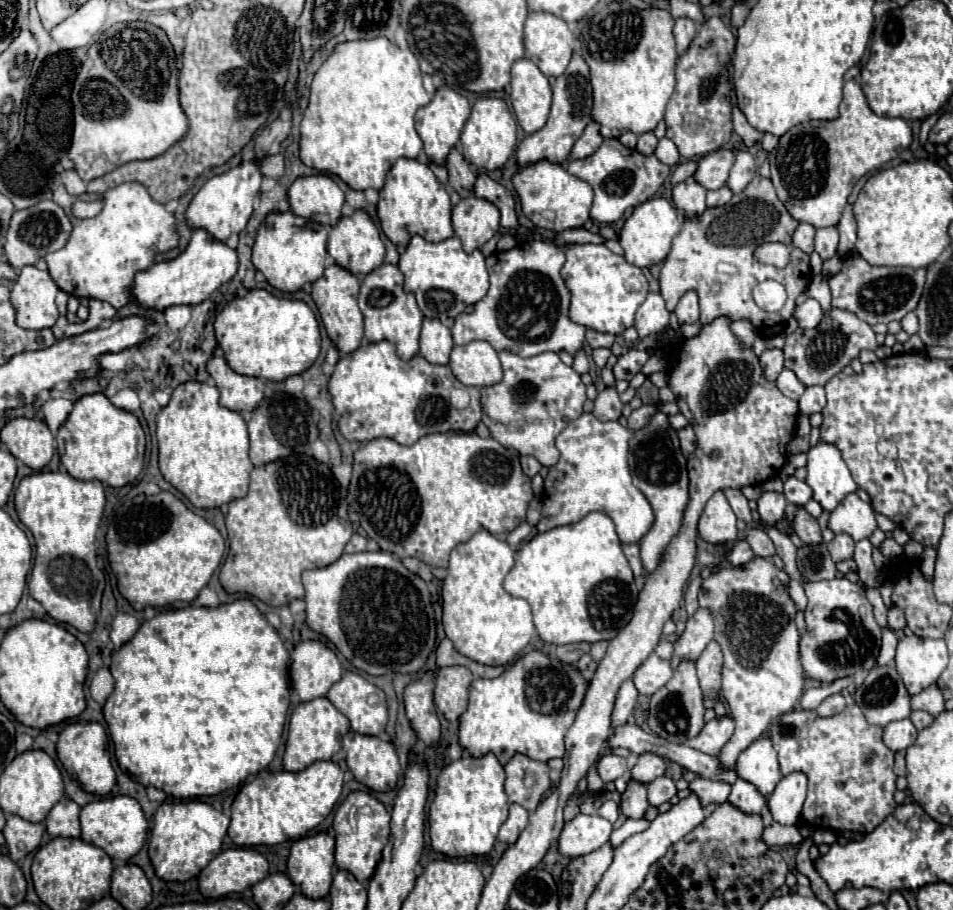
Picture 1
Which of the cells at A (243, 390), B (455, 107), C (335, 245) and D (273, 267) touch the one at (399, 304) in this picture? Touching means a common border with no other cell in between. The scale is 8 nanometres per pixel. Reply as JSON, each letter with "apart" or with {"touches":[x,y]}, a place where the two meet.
{"A":"apart","B":"apart","C":{"touches":[372,270]},"D":"apart"}

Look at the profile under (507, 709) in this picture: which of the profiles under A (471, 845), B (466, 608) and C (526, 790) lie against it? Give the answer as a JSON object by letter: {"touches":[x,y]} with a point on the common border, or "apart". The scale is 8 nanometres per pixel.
{"A":{"touches":[486,754]},"B":{"touches":[517,658]},"C":{"touches":[526,756]}}

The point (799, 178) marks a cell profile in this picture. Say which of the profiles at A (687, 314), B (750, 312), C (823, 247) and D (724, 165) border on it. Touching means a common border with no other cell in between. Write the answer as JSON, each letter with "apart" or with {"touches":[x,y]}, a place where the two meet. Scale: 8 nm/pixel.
{"A":"apart","B":{"touches":[781,201]},"C":{"touches":[826,226]},"D":"apart"}

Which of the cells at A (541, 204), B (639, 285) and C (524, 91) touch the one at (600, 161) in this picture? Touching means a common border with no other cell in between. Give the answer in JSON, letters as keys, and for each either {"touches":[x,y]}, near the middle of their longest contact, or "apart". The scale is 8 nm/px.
{"A":{"touches":[586,182]},"B":"apart","C":"apart"}

